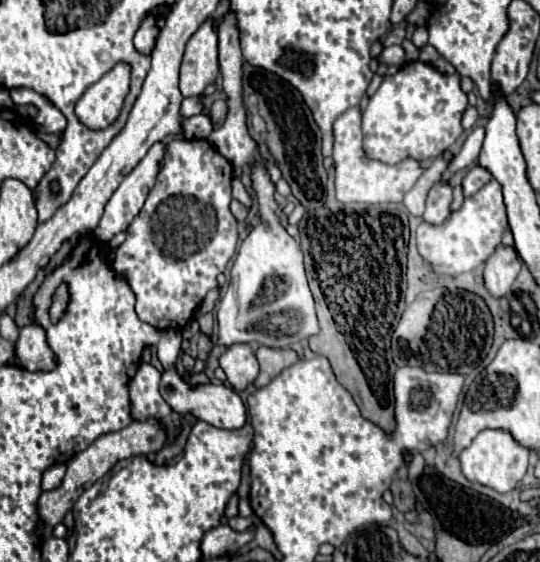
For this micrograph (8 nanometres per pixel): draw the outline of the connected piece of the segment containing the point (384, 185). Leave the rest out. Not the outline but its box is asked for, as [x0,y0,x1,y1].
[334,106,424,204]

